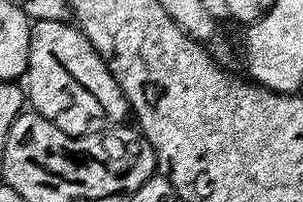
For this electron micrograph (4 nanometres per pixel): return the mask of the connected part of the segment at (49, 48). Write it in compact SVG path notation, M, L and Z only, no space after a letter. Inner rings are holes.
M43 20L34 21L29 31L29 67L25 70L23 82L27 87L27 102L32 109L51 120L55 128L71 136L100 134L103 130L111 130L114 126L122 125L130 117L129 101L125 99L121 84L115 80L115 76L111 76L107 64L80 28L68 21Z

